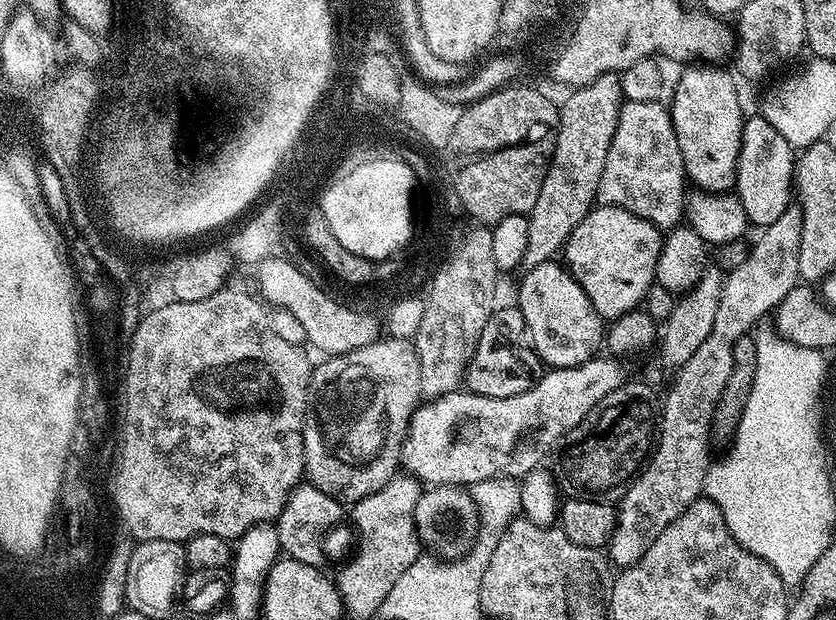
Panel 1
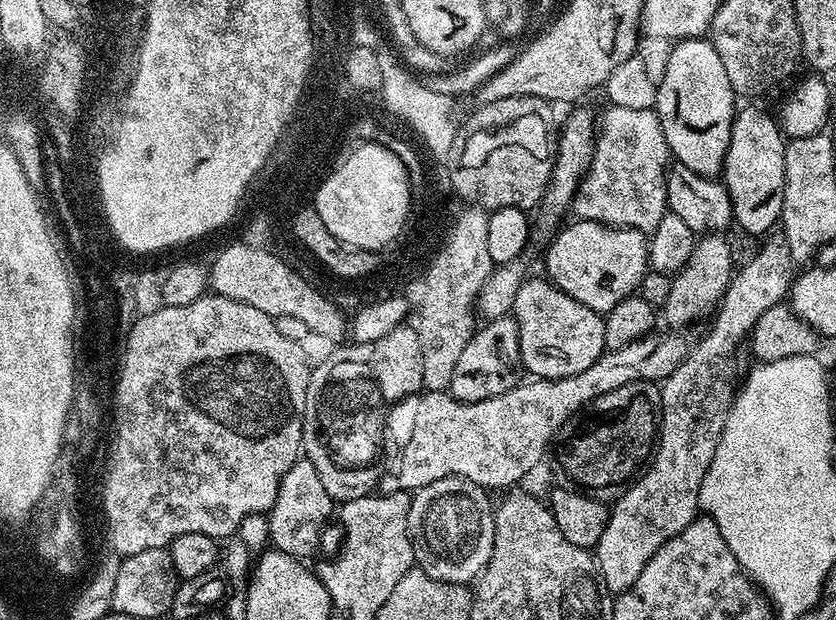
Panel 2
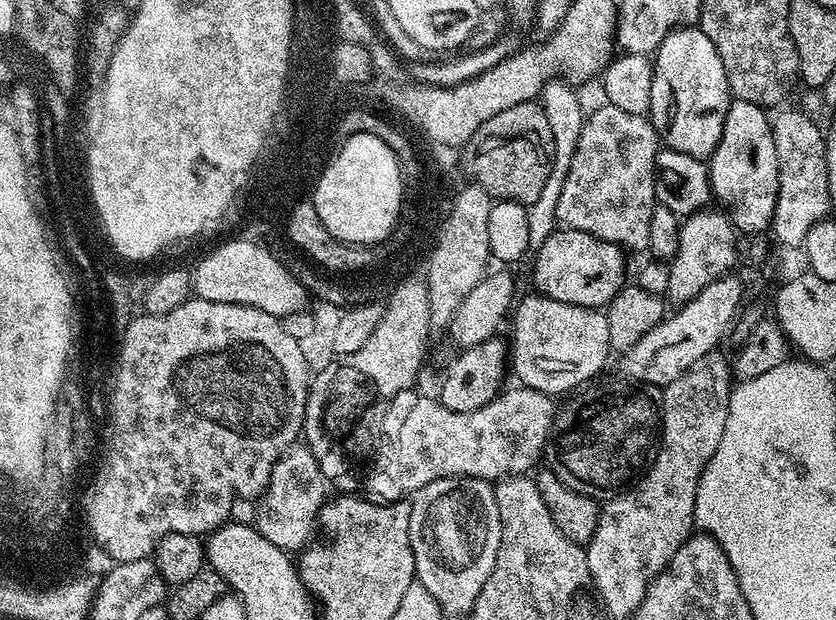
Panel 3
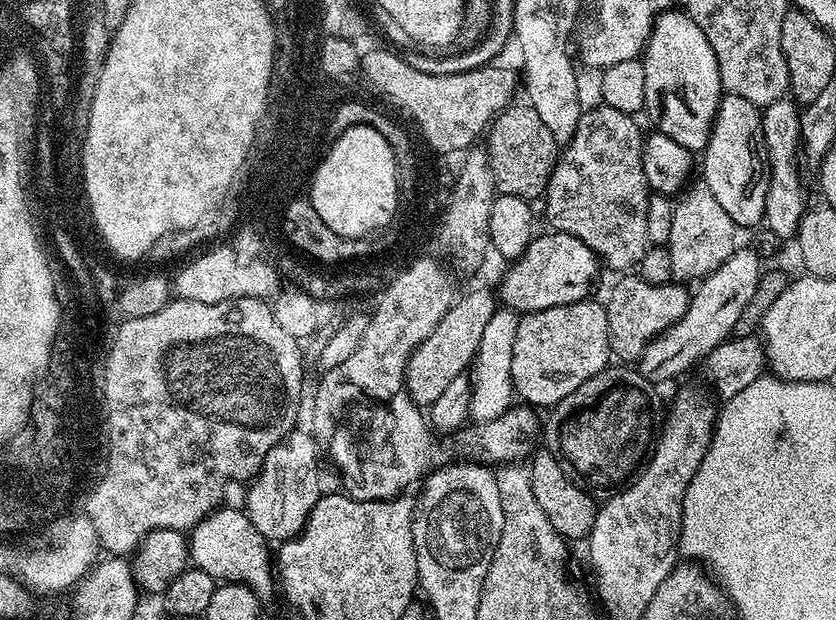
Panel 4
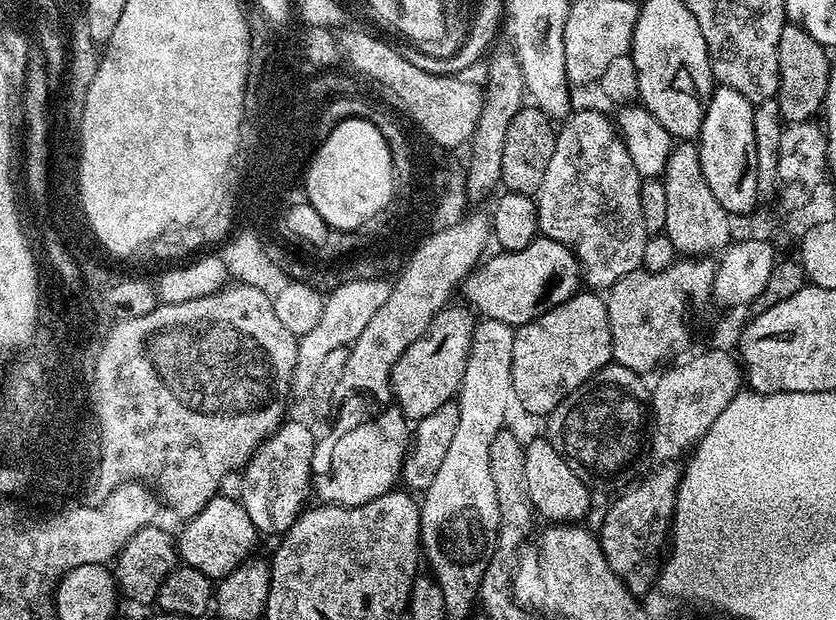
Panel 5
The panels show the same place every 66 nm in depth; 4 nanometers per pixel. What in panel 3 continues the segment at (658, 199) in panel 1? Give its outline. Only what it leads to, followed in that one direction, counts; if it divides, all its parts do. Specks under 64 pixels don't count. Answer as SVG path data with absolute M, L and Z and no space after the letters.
M604 102L601 108L587 113L582 134L576 143L574 158L570 170L559 185L560 193L556 196L556 216L563 227L582 230L594 234L611 244L618 244L625 250L648 247L650 218L658 207L656 203L656 153L661 151L662 141L656 135L656 127L648 116L626 114L618 106Z

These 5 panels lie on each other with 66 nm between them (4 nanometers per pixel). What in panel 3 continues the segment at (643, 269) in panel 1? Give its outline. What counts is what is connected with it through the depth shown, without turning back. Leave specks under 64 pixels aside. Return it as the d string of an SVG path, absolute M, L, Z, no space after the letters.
M561 227L559 231L550 233L536 252L536 261L532 264L535 291L558 302L603 309L625 287L625 249L602 238L594 238L594 234L586 234L582 230Z

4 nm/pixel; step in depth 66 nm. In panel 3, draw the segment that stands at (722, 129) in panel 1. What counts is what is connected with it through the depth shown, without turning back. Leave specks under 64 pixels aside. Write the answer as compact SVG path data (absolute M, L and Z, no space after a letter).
M698 26L673 28L656 47L650 86L648 116L663 147L707 161L722 138L729 103L726 70L714 42Z

